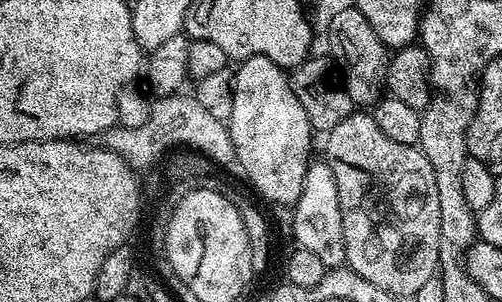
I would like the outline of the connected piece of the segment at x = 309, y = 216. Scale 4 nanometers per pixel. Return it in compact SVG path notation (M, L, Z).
M323 160L306 167L304 184L300 198L294 203L292 212L293 234L297 240L296 245L309 252L315 253L327 270L338 269L346 261L345 241L343 240L342 214L338 202L338 189L335 187L334 173L329 164Z

